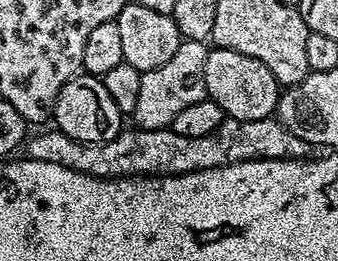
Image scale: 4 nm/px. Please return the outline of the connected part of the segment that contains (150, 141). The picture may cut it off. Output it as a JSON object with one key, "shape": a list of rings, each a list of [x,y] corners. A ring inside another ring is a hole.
{"shape":[[[226,117],[224,122],[207,136],[179,136],[172,128],[163,130],[122,129],[110,142],[80,142],[71,140],[63,131],[50,128],[24,143],[23,150],[35,160],[47,160],[51,164],[63,164],[72,170],[90,174],[96,178],[136,178],[138,176],[164,176],[186,174],[207,168],[219,168],[236,162],[260,158],[307,158],[311,147],[307,140],[299,140],[295,132],[287,132],[276,117],[263,120],[235,120]]]}

